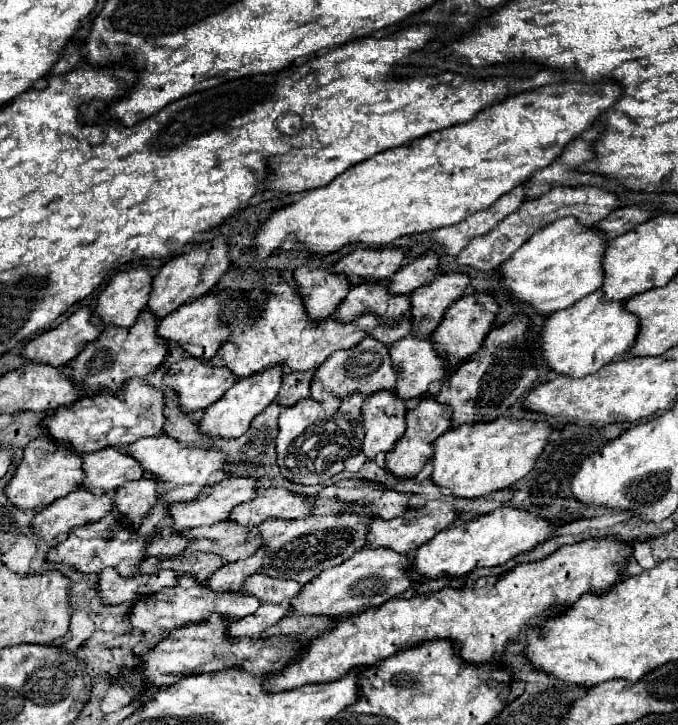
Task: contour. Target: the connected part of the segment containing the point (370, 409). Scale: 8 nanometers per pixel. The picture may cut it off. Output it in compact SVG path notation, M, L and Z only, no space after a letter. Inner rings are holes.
M375 392L363 404L365 440L361 452L373 460L379 452L391 452L405 432L405 400L395 392Z

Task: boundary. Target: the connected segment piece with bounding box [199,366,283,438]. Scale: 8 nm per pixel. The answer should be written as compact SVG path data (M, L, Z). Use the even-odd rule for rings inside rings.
M273 366L273 368L267 368L265 372L237 380L219 402L211 404L205 410L205 416L199 422L199 430L205 432L207 436L221 436L221 438L237 438L245 434L251 420L275 400L281 388L281 380L283 380L283 366Z

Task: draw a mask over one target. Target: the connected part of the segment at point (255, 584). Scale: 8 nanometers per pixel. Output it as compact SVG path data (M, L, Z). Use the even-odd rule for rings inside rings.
M253 574L245 580L243 592L249 592L261 600L261 606L255 614L247 618L239 618L231 622L229 634L231 636L249 636L257 638L263 630L277 624L281 618L291 614L291 602L295 594L301 590L301 584L295 580L271 578L267 574Z

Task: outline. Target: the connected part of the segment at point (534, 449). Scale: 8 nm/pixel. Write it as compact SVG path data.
M499 418L491 424L461 424L459 428L449 428L439 440L435 440L435 468L431 478L437 486L465 498L479 498L499 488L509 488L535 466L549 436L549 422L519 418Z

